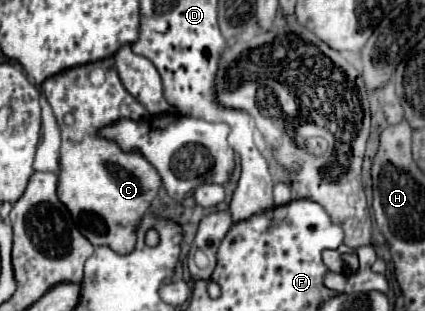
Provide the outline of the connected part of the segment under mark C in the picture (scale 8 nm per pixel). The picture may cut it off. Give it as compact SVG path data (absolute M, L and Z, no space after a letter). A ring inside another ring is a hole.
M113 58L59 72L47 78L41 88L55 112L63 138L57 188L61 202L69 208L79 232L93 246L109 246L117 254L129 254L135 248L139 222L159 194L161 176L141 154L121 152L115 142L97 136L101 126L119 118L141 120L147 116L147 110L125 90L109 60ZM91 68L105 68L107 80L101 86L89 82Z

